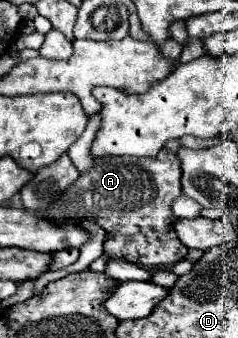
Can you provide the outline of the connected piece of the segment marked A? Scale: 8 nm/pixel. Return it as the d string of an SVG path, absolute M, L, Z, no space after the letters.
M163 149L153 159L97 157L95 165L81 173L63 193L65 197L39 211L39 217L47 217L53 223L95 221L107 233L103 253L113 259L139 265L175 265L189 253L173 229L177 217L171 211L171 203L181 195L181 159L177 151Z

